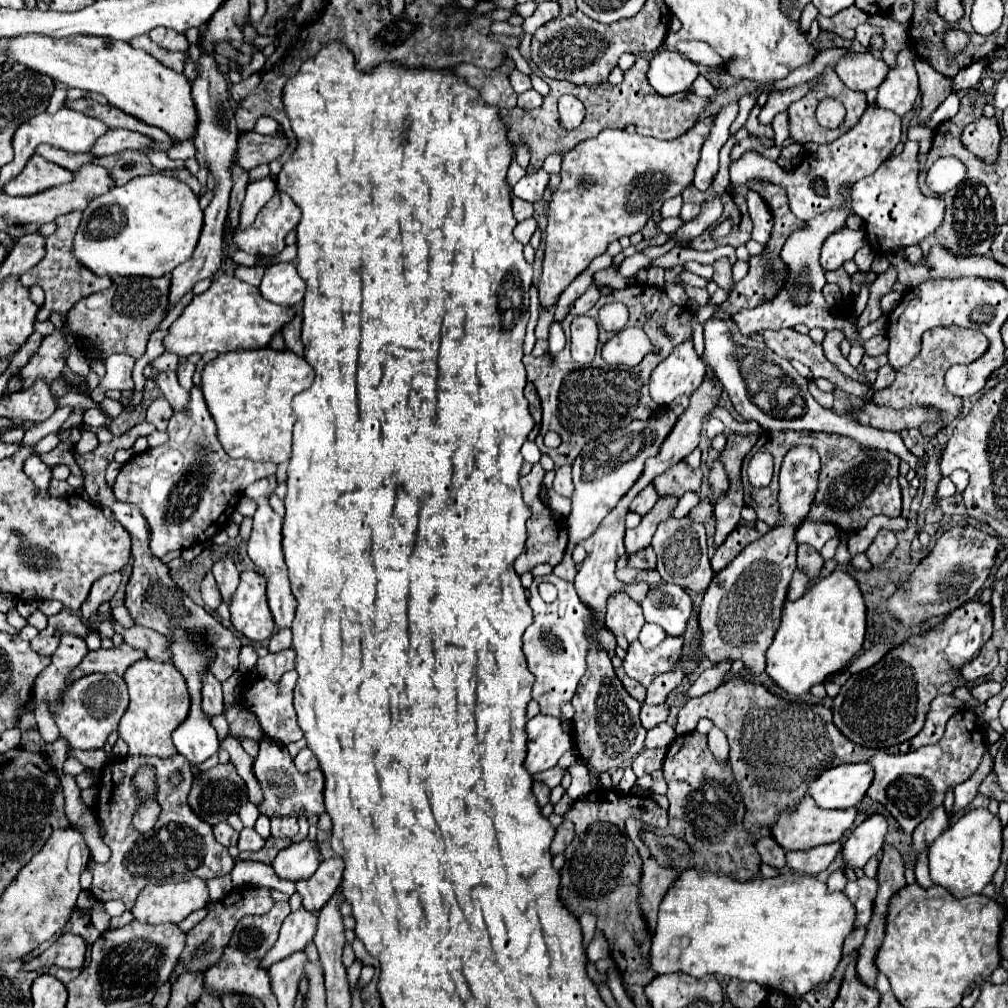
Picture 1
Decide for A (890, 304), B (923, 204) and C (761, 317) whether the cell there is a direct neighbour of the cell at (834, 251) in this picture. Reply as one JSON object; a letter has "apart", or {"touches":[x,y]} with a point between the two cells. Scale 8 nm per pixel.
{"A":"apart","B":{"touches":[866,235]},"C":{"touches":[823,245]}}

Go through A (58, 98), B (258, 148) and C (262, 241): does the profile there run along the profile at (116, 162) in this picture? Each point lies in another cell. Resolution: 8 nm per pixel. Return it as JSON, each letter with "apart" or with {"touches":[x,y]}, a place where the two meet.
{"A":"apart","B":"apart","C":"apart"}

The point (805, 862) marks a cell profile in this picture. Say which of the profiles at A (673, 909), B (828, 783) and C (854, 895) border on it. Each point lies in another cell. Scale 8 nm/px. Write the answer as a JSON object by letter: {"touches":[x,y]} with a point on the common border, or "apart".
{"A":{"touches":[803,873]},"B":"apart","C":"apart"}

